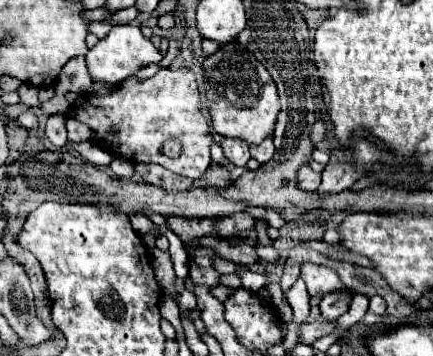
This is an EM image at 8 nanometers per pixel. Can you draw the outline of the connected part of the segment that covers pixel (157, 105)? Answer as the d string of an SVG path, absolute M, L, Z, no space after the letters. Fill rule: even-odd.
M161 68L155 76L139 80L137 76L125 78L115 90L107 96L83 94L73 112L75 120L83 122L91 130L91 142L111 152L113 156L125 158L133 164L161 164L163 168L187 176L199 178L211 166L211 142L213 134L209 132L209 122L201 110L201 92L193 70L179 68ZM165 140L179 140L181 154L177 158L161 152Z

